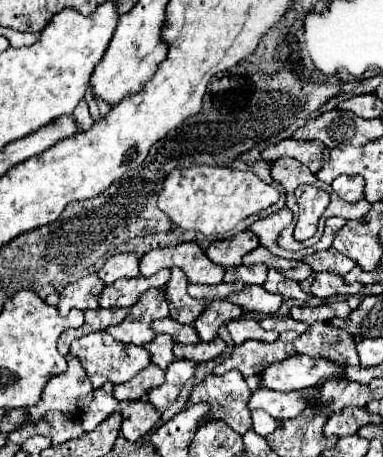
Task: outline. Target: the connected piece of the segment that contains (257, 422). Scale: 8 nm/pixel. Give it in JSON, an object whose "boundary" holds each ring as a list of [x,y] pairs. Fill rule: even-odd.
{"boundary":[[[253,411],[253,429],[259,435],[269,435],[277,427],[277,420],[271,417],[265,411]]]}

